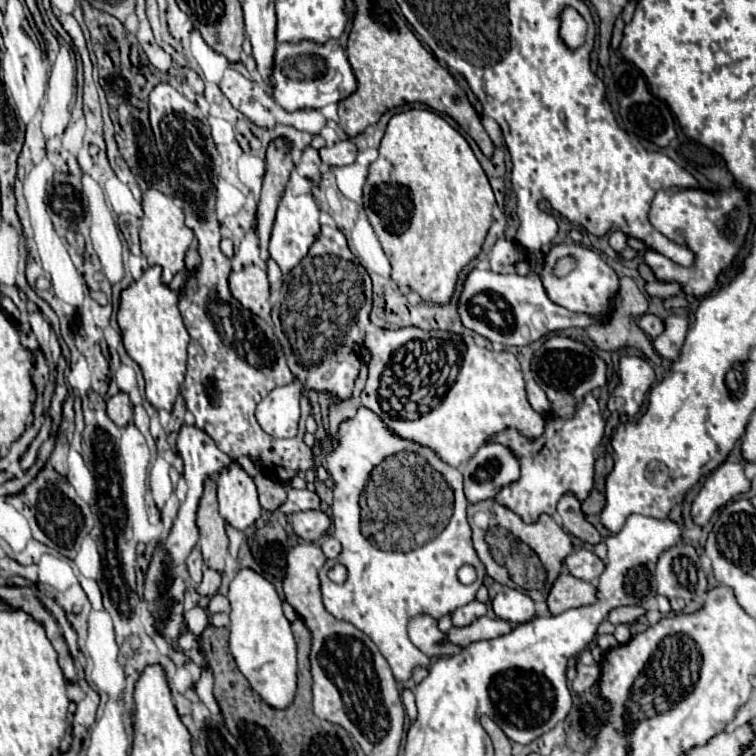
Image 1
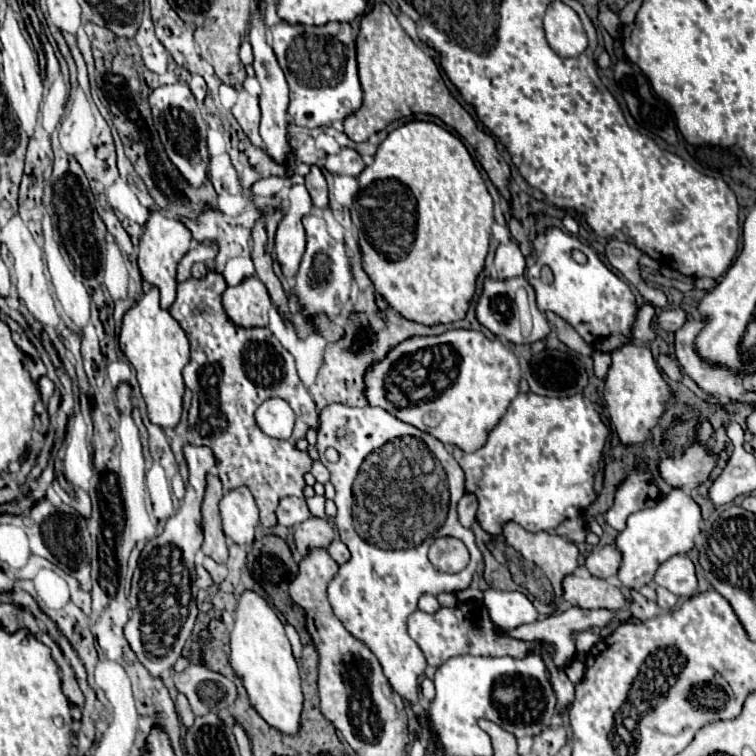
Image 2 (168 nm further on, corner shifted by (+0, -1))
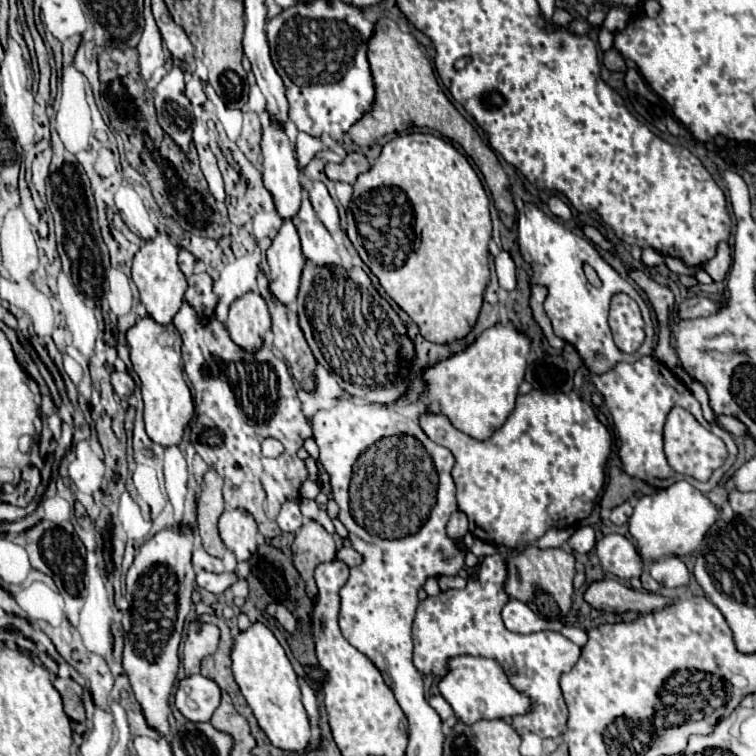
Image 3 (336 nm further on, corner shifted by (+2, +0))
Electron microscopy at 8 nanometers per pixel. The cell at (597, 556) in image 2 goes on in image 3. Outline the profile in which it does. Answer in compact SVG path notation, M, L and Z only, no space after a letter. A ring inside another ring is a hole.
M621 534L603 536L597 546L597 556L605 568L605 572L613 572L617 578L641 576L645 562L631 540Z

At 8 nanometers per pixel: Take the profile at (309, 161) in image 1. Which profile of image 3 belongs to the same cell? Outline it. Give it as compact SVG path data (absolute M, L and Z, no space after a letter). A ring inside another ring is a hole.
M313 182L313 190L309 196L319 220L325 224L325 228L333 234L339 230L339 214L337 214L337 206L333 202L333 198L329 196L327 188L323 182Z

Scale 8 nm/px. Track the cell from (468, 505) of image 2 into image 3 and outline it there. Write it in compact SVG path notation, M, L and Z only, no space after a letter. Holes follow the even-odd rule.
M459 510L451 514L451 520L447 524L447 536L453 540L461 540L467 534L467 518Z

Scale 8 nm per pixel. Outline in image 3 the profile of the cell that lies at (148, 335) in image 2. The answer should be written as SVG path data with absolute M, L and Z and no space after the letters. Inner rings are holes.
M145 316L127 332L131 348L133 370L141 380L141 394L145 402L145 430L147 436L159 446L179 446L185 426L193 418L193 398L183 380L181 368L181 336L175 326L157 326L153 318Z

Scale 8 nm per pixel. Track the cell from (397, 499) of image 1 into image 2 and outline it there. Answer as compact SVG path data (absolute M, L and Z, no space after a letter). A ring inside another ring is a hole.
M341 403L325 407L321 411L317 449L335 485L335 523L341 541L351 551L351 559L339 565L337 575L329 583L329 603L345 629L367 643L377 655L391 687L411 703L423 723L425 739L431 741L433 735L427 727L425 709L417 703L419 677L425 673L427 661L417 643L407 635L405 623L417 609L421 595L459 593L471 585L477 573L481 551L475 545L473 531L459 521L457 501L461 493L451 491L451 487L465 489L463 469L435 437L395 419L379 407L347 407ZM329 447L339 453L337 463L327 461L325 451ZM445 535L461 539L471 553L469 565L459 573L437 571L427 559L433 539Z

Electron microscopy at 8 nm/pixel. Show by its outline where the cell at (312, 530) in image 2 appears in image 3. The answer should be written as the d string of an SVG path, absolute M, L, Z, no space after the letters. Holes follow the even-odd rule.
M307 520L301 530L295 532L293 540L293 564L299 570L305 592L311 600L317 596L317 586L313 580L313 572L323 562L333 562L337 558L337 548L333 536L315 520Z

